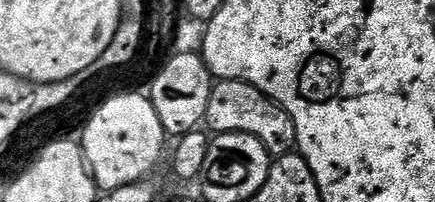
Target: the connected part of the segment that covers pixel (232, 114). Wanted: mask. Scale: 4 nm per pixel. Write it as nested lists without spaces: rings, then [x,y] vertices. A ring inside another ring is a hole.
[[[217,80],[212,86],[210,107],[206,107],[204,125],[213,134],[245,133],[254,135],[262,147],[266,147],[269,157],[275,159],[285,157],[287,153],[297,148],[296,128],[294,119],[281,107],[277,101],[272,101],[258,87],[245,81]],[[212,128],[212,129],[211,129]]]

